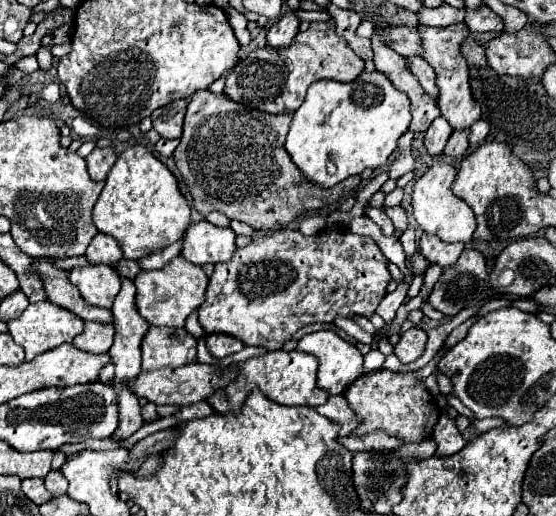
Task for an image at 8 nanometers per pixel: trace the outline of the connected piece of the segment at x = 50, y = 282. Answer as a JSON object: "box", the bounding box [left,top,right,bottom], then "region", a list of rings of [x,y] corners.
{"box":[31,257,113,323],"region":[[[37,257],[33,259],[31,267],[43,281],[43,289],[51,303],[77,313],[85,321],[101,321],[101,323],[113,321],[107,309],[97,309],[83,301],[83,297],[77,293],[77,289],[69,281],[69,271],[55,267],[53,257]]]}

